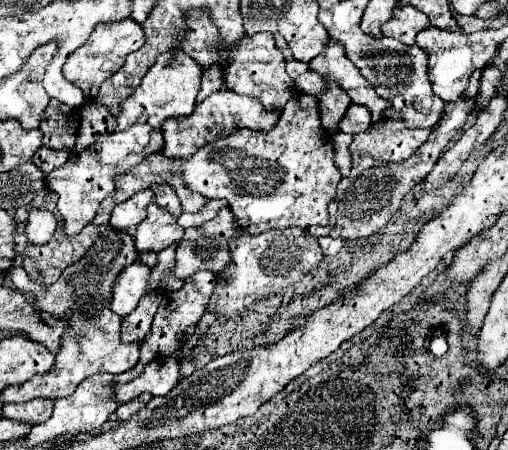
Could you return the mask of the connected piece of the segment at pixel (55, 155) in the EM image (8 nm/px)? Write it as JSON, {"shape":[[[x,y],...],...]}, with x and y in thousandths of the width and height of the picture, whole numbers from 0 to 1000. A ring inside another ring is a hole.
{"shape":[[[83,324],[83,329],[63,347],[63,360],[67,360],[71,369],[79,369],[79,378],[83,378],[87,387],[98,387],[102,378],[118,373],[122,364],[130,364],[134,347],[138,347],[138,333],[118,333],[118,338],[114,338],[114,333],[102,333],[102,329]]]}

